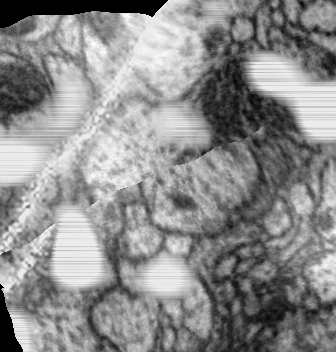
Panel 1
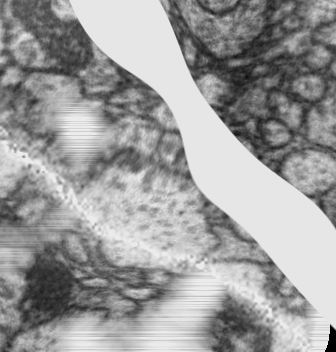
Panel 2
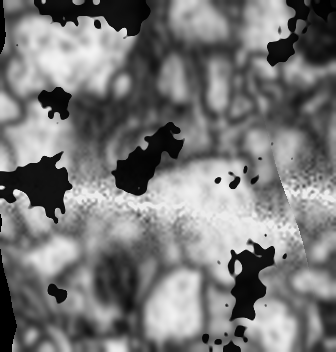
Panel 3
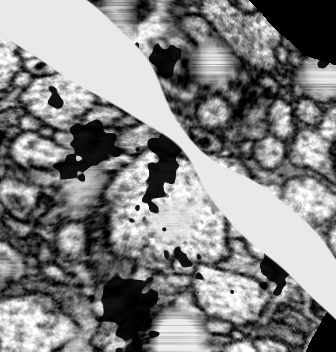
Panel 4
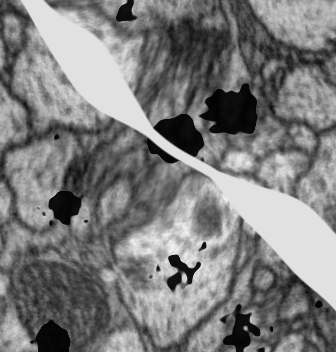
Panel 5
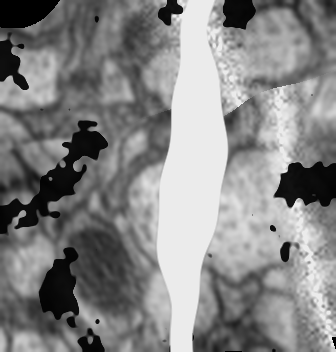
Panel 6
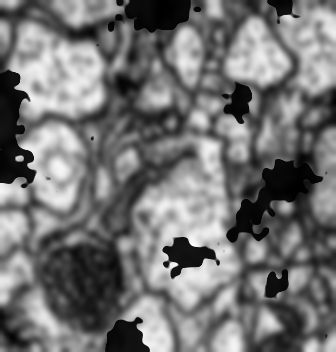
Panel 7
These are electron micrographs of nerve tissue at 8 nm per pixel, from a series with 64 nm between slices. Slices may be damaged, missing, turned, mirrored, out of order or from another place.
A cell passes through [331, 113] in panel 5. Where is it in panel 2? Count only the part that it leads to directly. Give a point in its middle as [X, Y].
[48, 99]

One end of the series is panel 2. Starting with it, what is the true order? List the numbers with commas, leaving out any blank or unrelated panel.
2, 3, 4, 6, 7, 1, 5

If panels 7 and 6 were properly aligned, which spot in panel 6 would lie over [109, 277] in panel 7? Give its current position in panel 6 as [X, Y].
[120, 261]

